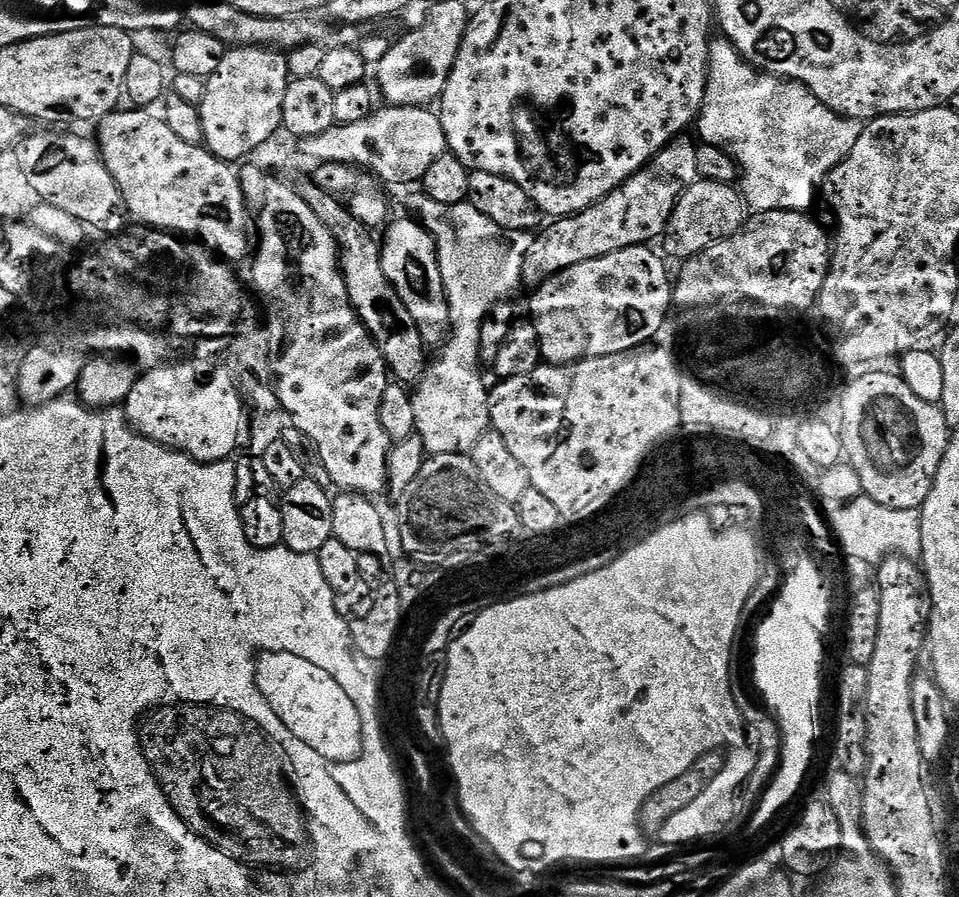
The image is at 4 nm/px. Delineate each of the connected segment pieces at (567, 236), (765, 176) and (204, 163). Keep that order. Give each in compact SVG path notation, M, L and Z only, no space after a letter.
M688 134L675 136L625 184L606 194L606 198L573 216L553 219L549 223L552 225L548 229L545 227L536 236L534 246L530 246L526 254L526 262L522 266L524 284L535 290L568 267L626 250L630 246L651 245L651 240L659 236L661 239L668 231L668 223L672 221L672 212L680 197L700 179L698 144L693 140Z
M716 38L716 39L713 39L712 43L708 45L708 90L704 95L704 107L700 109L700 114L698 117L698 129L699 128L700 128L700 136L701 136L701 137L699 136L699 139L703 141L703 143L712 144L715 146L715 148L723 148L724 151L729 152L729 154L732 155L733 160L736 161L736 167L739 168L742 173L738 181L738 188L743 195L745 205L747 205L747 207L751 209L753 213L757 213L757 212L807 213L809 211L808 207L810 207L811 204L815 202L816 196L818 200L818 193L821 191L824 179L826 179L828 175L830 175L830 173L833 172L834 169L836 169L838 165L840 165L845 158L847 158L847 156L850 154L850 150L854 150L854 146L858 143L858 138L860 137L860 135L862 134L862 130L864 129L864 124L861 123L861 121L855 120L854 118L850 118L849 116L839 116L837 112L835 112L834 110L830 110L826 105L820 103L819 100L816 100L814 98L814 94L809 88L796 83L795 80L781 80L777 76L770 76L763 72L756 71L756 69L753 68L752 65L749 64L748 61L745 60L744 57L740 55L740 51L737 50L737 48L735 48L733 44L731 44L731 42L729 42L726 38Z
M152 110L124 111L114 111L98 121L98 147L105 166L124 196L127 211L131 215L133 212L140 219L139 223L149 228L197 236L200 239L198 241L212 250L228 248L223 256L225 261L247 261L254 248L254 220L248 217L250 201L244 191L244 183L240 180L240 172L232 169L235 167L229 161L219 160L207 147L191 144L174 134L163 115L155 116Z

